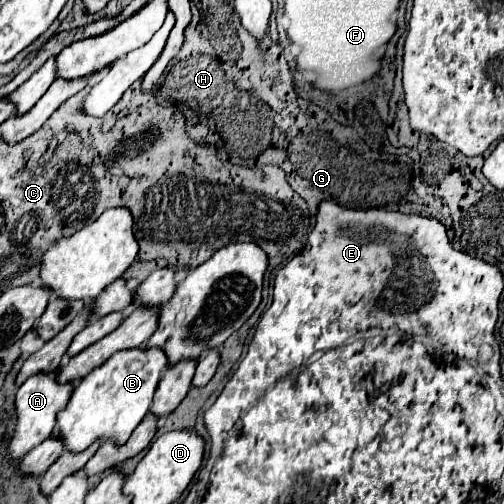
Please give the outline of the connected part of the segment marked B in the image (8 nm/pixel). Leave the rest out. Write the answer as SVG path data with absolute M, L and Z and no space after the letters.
M138 347L112 355L104 365L94 369L74 387L68 405L56 417L52 435L60 439L64 449L70 453L82 453L98 439L124 445L150 411L156 385L166 369L168 361L164 361L164 353L160 353L160 349Z

